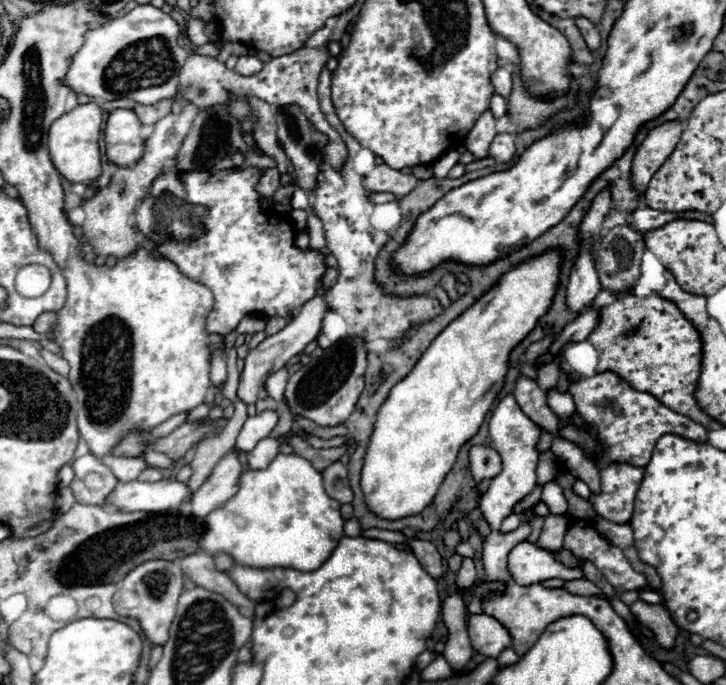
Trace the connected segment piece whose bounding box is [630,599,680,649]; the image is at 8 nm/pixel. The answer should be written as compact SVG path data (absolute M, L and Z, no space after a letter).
M638 599L638 601L634 601L634 603L630 605L630 611L636 615L636 619L638 619L644 627L648 627L648 629L654 631L656 641L658 641L662 647L670 649L670 647L674 645L676 635L678 635L680 629L678 629L678 625L672 621L670 611L668 611L662 603L658 603L658 605L648 605L646 601Z

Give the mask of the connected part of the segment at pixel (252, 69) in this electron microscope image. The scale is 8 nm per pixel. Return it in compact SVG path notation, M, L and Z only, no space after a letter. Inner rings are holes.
M244 55L244 57L238 57L238 63L236 63L234 71L240 73L240 75L256 75L256 73L262 71L262 67L264 67L264 63L258 57Z

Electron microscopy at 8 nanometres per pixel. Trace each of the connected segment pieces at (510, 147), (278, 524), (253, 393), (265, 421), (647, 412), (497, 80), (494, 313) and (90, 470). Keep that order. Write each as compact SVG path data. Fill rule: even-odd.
M500 133L494 137L492 145L490 145L490 157L494 157L496 161L510 161L512 155L516 153L516 147L514 147L514 135L510 133Z
M280 453L264 471L246 469L240 479L240 491L226 501L226 505L214 509L206 517L208 531L200 539L200 545L210 555L224 551L230 553L234 563L248 567L292 567L298 571L314 571L332 555L336 543L344 537L344 519L340 515L340 503L326 495L322 475L296 453Z
M316 295L312 297L302 309L300 313L296 313L288 325L278 331L276 335L270 335L266 337L254 351L250 351L246 355L246 361L244 361L244 371L242 371L242 377L240 377L240 387L238 387L238 397L244 401L244 403L256 403L258 399L258 391L264 387L266 379L276 373L278 369L282 369L292 357L296 357L298 353L302 353L306 349L308 343L312 343L318 335L320 335L320 329L322 329L322 321L324 321L324 315L328 311L328 305L326 301L322 299L322 295Z
M262 411L262 413L256 413L254 417L248 417L248 421L244 423L244 427L236 439L236 449L252 451L252 447L256 447L256 443L260 439L270 435L270 431L276 427L276 423L278 423L276 411Z
M612 371L576 381L568 387L568 393L574 397L576 413L582 417L582 421L590 429L596 431L598 441L602 443L602 455L600 455L602 465L622 461L622 463L646 467L650 463L656 441L666 433L678 433L680 437L686 437L698 443L704 443L708 439L708 431L700 423L694 423L690 417L684 417L668 409L654 395L632 389L624 379L620 379ZM602 399L610 401L608 407L598 407Z
M498 67L492 75L492 83L496 87L496 93L502 97L508 97L512 91L512 71L510 67Z
M544 251L544 255L524 259L524 263L518 263L512 271L506 271L492 285L492 289L476 299L474 305L458 315L432 341L410 375L392 387L388 399L378 411L362 467L360 487L370 511L384 519L400 519L420 513L434 499L440 483L452 469L460 447L478 433L486 413L500 393L508 373L512 349L522 343L522 339L536 327L538 319L552 305L556 283L560 281L560 259L564 259L564 251Z
M92 453L74 461L74 473L76 477L70 483L70 489L74 491L76 501L84 505L104 505L112 487L118 483L110 467L106 467Z

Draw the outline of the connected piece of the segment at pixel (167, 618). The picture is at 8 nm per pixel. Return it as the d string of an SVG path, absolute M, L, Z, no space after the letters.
M154 559L132 569L118 585L114 593L114 609L122 617L134 617L140 621L142 631L152 641L152 645L164 645L168 641L168 627L172 625L176 613L176 599L184 589L182 569L170 561Z

